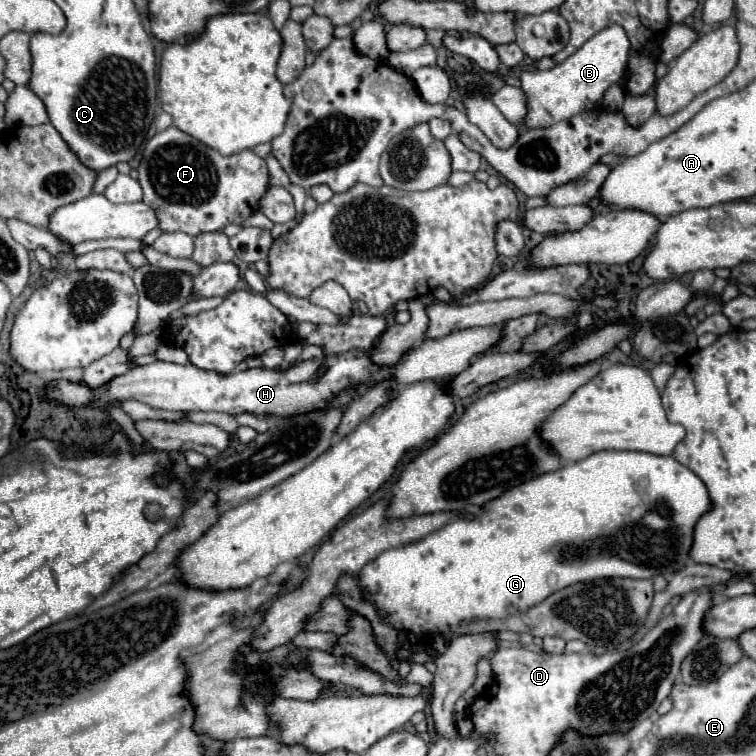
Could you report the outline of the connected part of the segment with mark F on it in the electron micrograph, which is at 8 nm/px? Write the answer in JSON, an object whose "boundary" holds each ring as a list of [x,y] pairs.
{"boundary":[[[168,127],[156,133],[144,147],[142,161],[138,167],[138,181],[144,189],[144,203],[160,215],[160,229],[166,233],[182,231],[188,235],[200,235],[206,231],[218,231],[228,223],[242,225],[252,213],[258,211],[258,203],[268,189],[268,167],[262,157],[254,151],[242,151],[238,155],[224,157],[208,145],[200,143],[192,135],[186,135],[178,127]]]}

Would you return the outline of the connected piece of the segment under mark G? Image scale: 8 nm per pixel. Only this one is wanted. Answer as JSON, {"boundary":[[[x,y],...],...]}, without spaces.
{"boundary":[[[600,451],[594,453],[582,461],[568,463],[560,471],[550,471],[548,475],[540,475],[540,479],[530,479],[528,483],[522,483],[520,487],[512,487],[512,491],[506,491],[500,495],[500,499],[492,499],[492,503],[484,505],[484,513],[476,519],[454,519],[442,529],[426,535],[424,539],[416,543],[408,543],[404,547],[388,549],[378,559],[368,563],[364,571],[358,575],[358,581],[364,589],[364,597],[374,601],[378,605],[380,615],[394,625],[396,629],[406,629],[416,635],[436,635],[436,633],[450,633],[450,627],[456,627],[462,621],[470,619],[504,619],[504,615],[514,615],[520,611],[526,611],[528,607],[534,607],[540,603],[540,599],[546,599],[548,595],[588,579],[606,579],[606,577],[632,577],[632,579],[652,579],[654,575],[668,575],[674,571],[680,571],[690,561],[690,549],[694,541],[694,525],[698,519],[710,511],[710,495],[702,479],[678,463],[674,457],[662,457],[652,453],[640,453],[640,451]]]}

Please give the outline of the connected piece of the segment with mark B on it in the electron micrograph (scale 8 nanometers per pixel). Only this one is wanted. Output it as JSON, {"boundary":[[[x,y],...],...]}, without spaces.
{"boundary":[[[610,25],[586,41],[564,63],[548,71],[522,71],[522,89],[528,95],[528,123],[526,127],[550,127],[562,119],[570,119],[580,111],[600,105],[606,89],[624,75],[630,55],[630,39],[622,25]]]}

